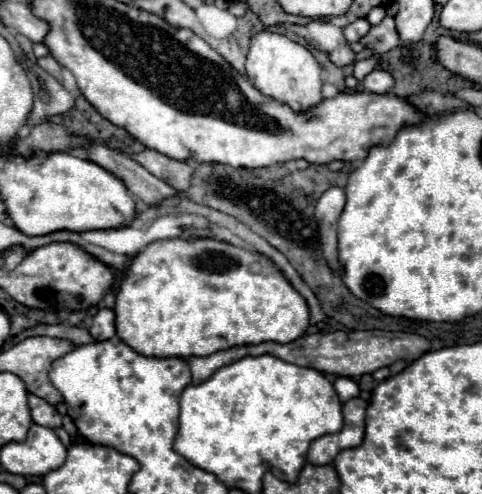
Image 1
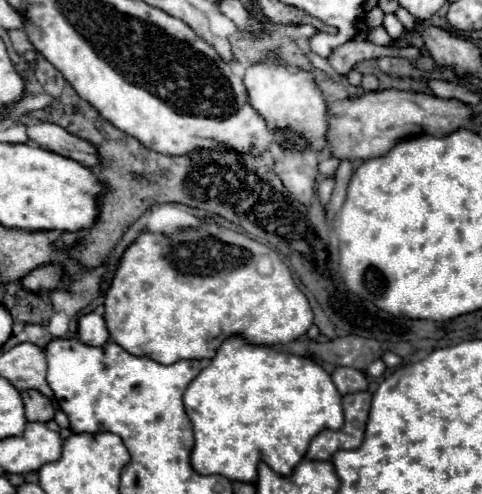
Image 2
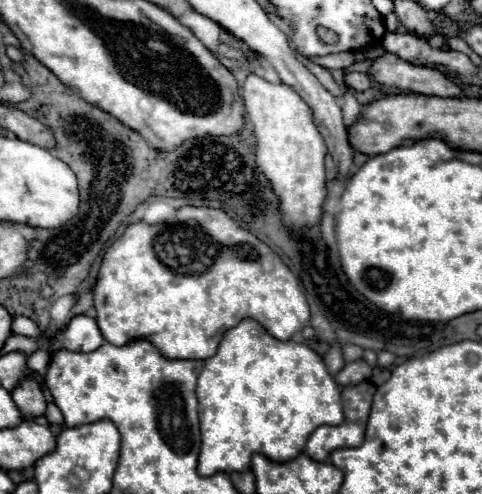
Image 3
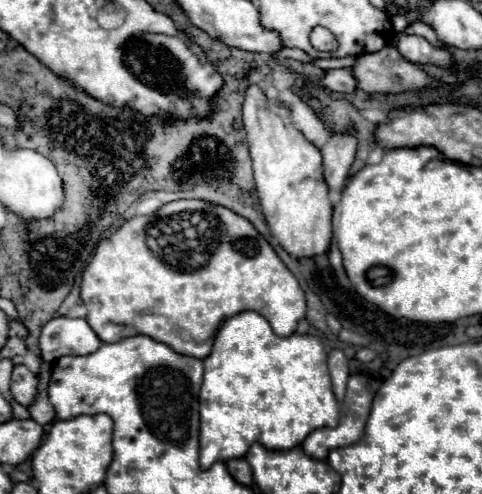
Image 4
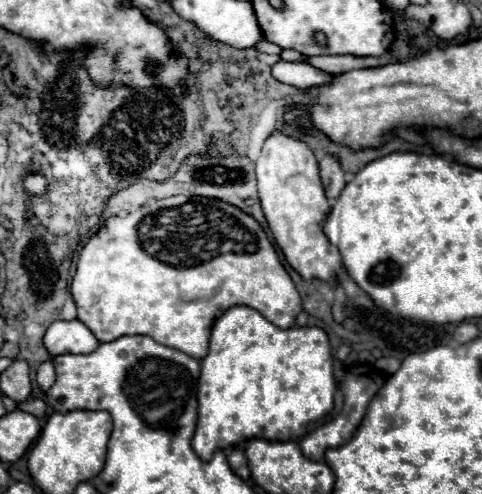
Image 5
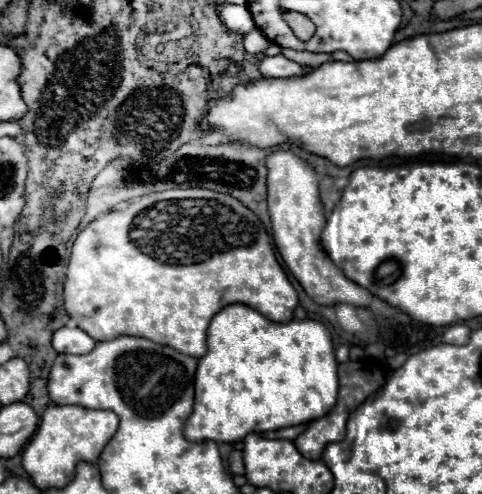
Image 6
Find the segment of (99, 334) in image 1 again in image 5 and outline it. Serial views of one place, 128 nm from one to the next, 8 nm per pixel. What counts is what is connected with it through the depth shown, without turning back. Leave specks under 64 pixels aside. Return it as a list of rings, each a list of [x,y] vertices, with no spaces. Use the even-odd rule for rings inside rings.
[[[80,320],[52,322],[44,336],[44,346],[52,356],[88,354],[88,352],[94,352],[98,344],[100,342],[96,340],[96,336]]]

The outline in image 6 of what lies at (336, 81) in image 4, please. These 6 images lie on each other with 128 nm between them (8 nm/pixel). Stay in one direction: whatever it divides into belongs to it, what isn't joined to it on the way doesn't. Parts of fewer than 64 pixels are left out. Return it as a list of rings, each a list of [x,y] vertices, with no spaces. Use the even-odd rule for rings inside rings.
[[[282,54],[262,58],[258,62],[258,70],[264,74],[264,78],[288,78],[288,76],[300,76],[306,72],[306,68],[284,58]]]

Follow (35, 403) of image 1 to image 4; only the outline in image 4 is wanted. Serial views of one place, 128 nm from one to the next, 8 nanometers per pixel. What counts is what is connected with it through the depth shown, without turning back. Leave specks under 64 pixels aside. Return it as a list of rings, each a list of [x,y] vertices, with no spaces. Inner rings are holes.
[[[22,364],[14,366],[10,392],[16,402],[20,402],[22,406],[30,406],[36,398],[36,384],[38,384],[36,376],[26,366],[22,366]]]

